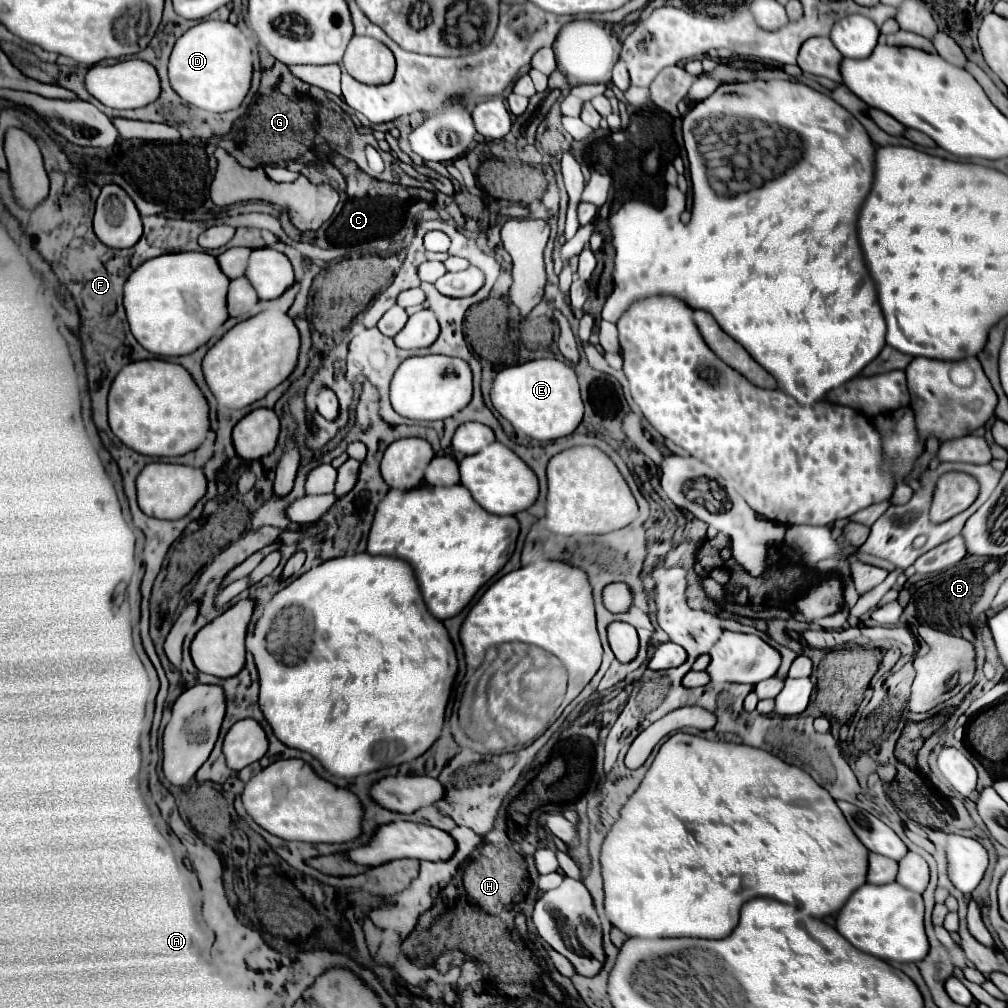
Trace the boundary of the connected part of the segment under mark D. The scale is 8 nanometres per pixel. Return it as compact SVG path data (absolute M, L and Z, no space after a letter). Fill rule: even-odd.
M204 20L174 44L168 64L172 88L192 106L208 112L228 112L242 104L252 82L252 52L244 32L230 22Z

